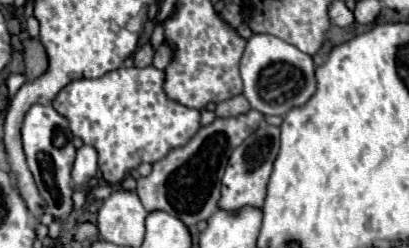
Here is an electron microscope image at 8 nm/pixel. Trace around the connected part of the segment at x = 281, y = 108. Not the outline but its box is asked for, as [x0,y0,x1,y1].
[241,34,315,116]

